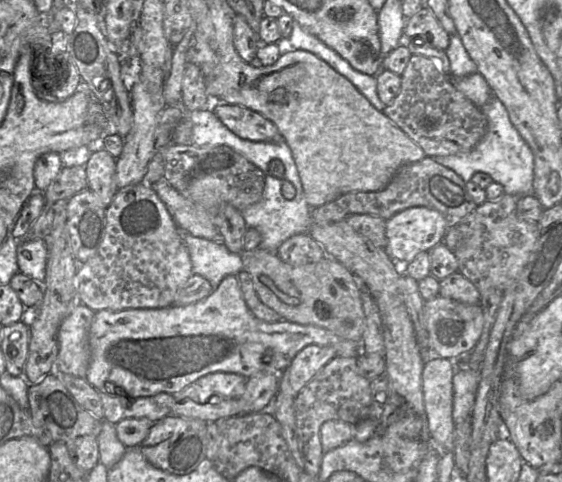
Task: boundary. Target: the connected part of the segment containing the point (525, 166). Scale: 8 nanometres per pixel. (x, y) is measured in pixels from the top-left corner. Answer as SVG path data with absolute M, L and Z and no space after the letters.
M492 96L480 109L487 118L488 128L479 143L467 153L432 158L453 170L465 182L470 181L476 172L484 172L490 175L494 182L503 185L506 194L520 197L533 195L534 155L511 123L507 109L496 96Z

